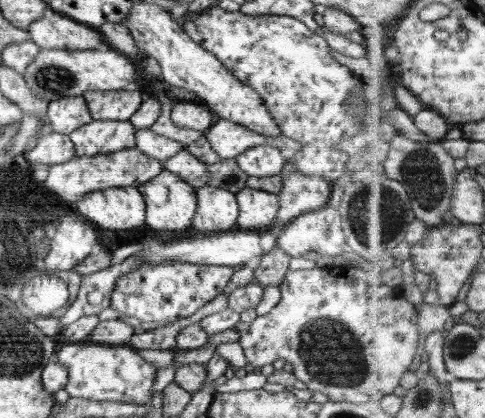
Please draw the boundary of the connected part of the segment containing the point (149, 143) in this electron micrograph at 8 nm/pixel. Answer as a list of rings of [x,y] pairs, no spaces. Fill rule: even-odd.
[[[149,128],[140,129],[135,132],[135,147],[140,152],[146,154],[146,156],[151,156],[161,163],[174,157],[182,149],[186,148],[185,144],[157,135]]]

